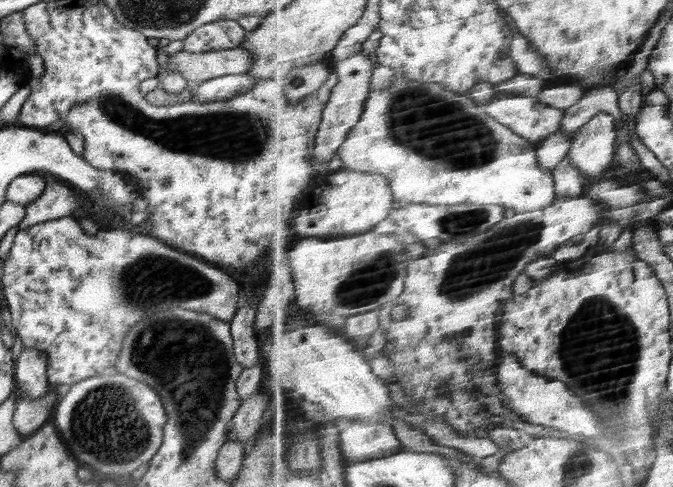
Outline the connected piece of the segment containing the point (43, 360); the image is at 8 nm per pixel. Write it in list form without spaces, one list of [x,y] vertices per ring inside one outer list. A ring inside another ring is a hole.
[[[22,347],[15,364],[15,388],[17,398],[42,397],[50,388],[47,382],[48,366],[46,353]]]

